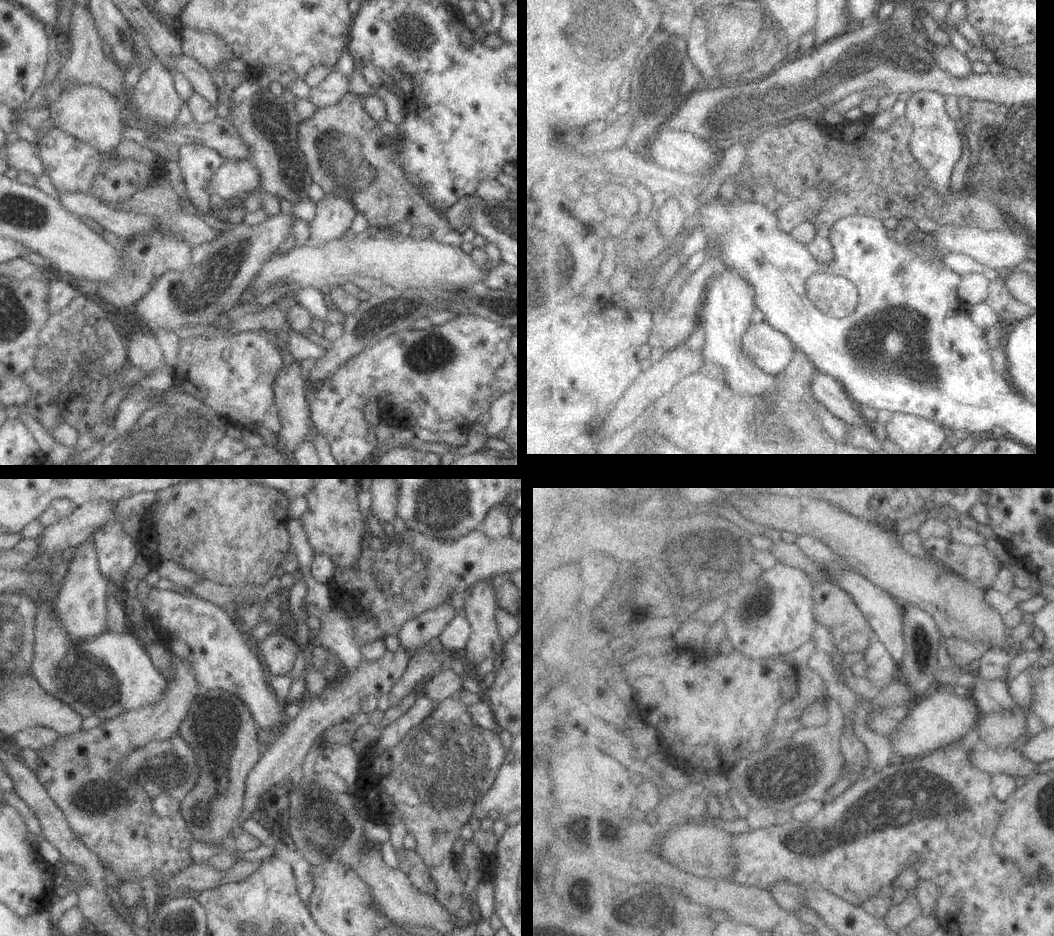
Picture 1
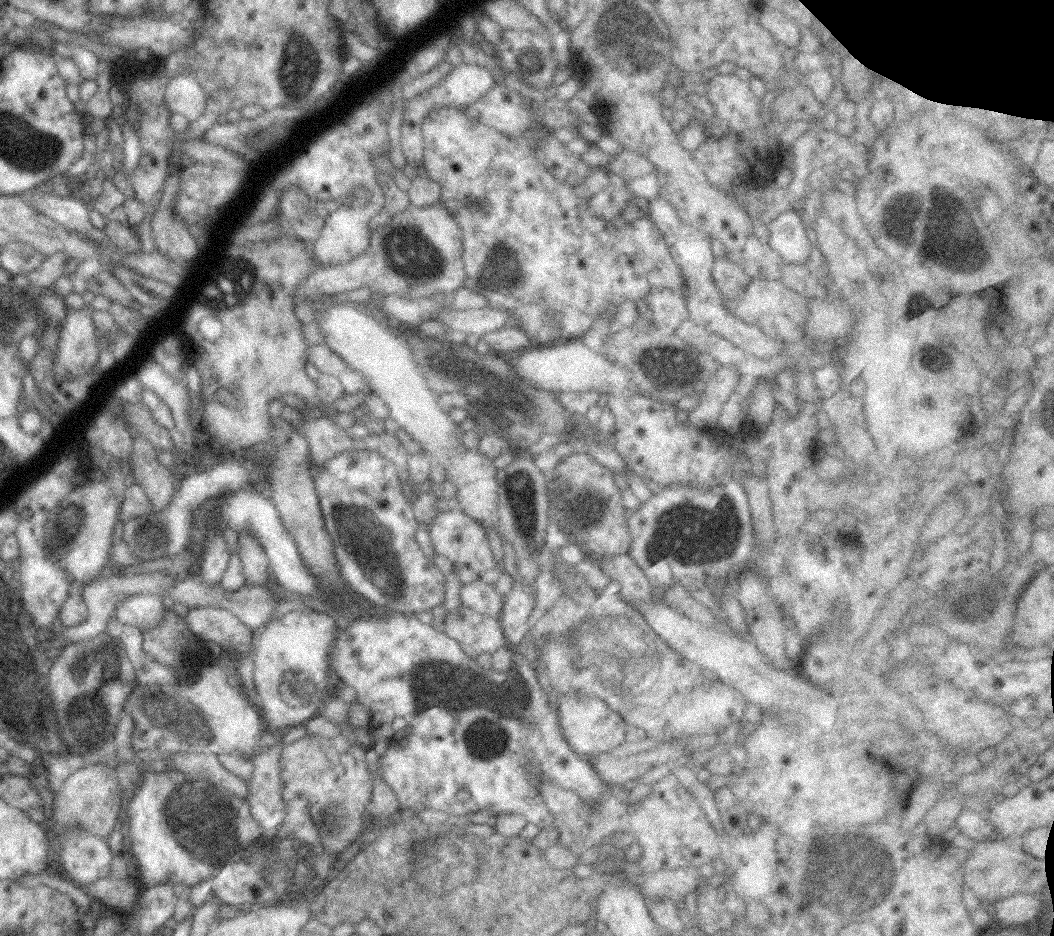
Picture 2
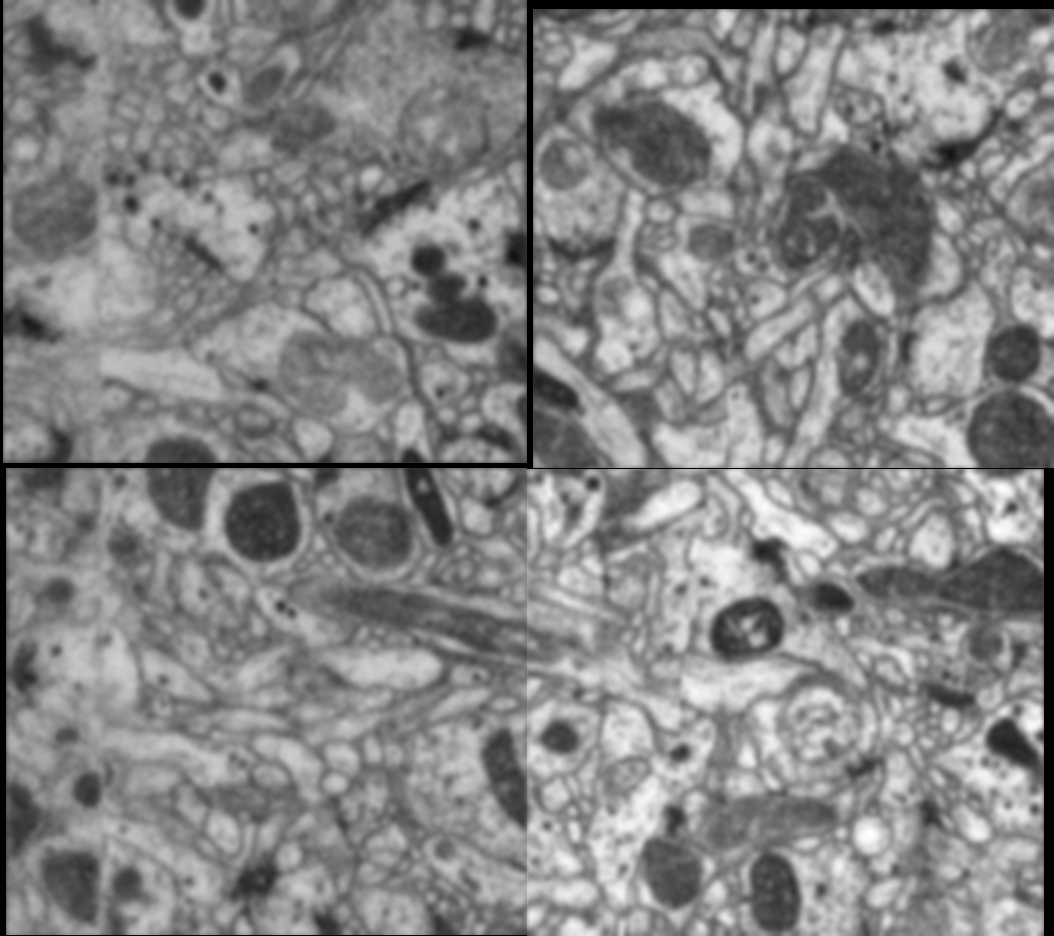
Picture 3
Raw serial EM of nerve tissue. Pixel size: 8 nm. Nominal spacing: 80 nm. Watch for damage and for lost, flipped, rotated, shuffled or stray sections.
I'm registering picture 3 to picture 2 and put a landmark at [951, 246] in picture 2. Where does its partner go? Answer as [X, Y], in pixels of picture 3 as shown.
[67, 868]

